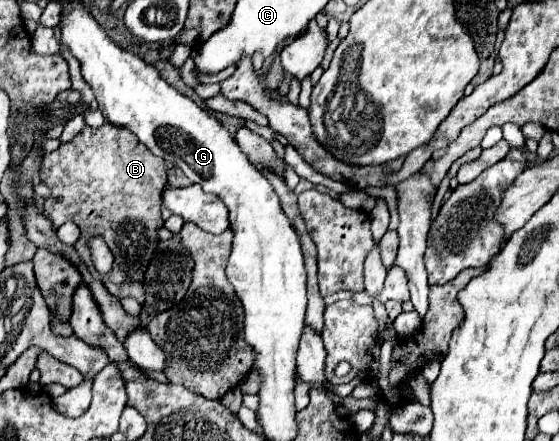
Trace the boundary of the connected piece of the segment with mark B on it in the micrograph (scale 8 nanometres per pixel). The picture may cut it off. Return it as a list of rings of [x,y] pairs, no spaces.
[[[106,121],[100,129],[82,129],[72,141],[44,155],[42,181],[52,189],[52,195],[44,203],[44,215],[52,221],[54,229],[72,221],[80,227],[80,241],[84,245],[100,235],[112,251],[112,271],[100,275],[94,267],[88,267],[92,277],[98,277],[114,297],[134,297],[144,303],[144,287],[140,283],[156,249],[154,221],[162,221],[160,191],[166,185],[164,161],[154,157],[134,133]]]

